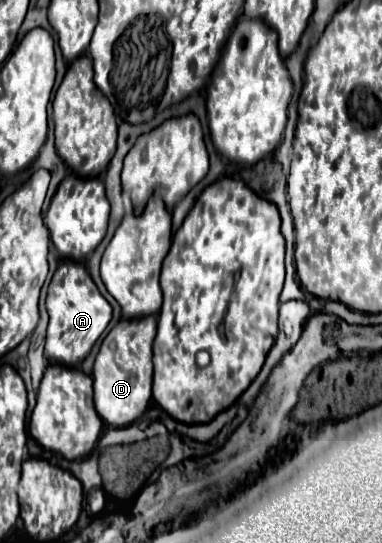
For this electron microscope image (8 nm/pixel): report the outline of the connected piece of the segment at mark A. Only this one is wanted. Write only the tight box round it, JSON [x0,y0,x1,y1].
[44,261,112,367]

